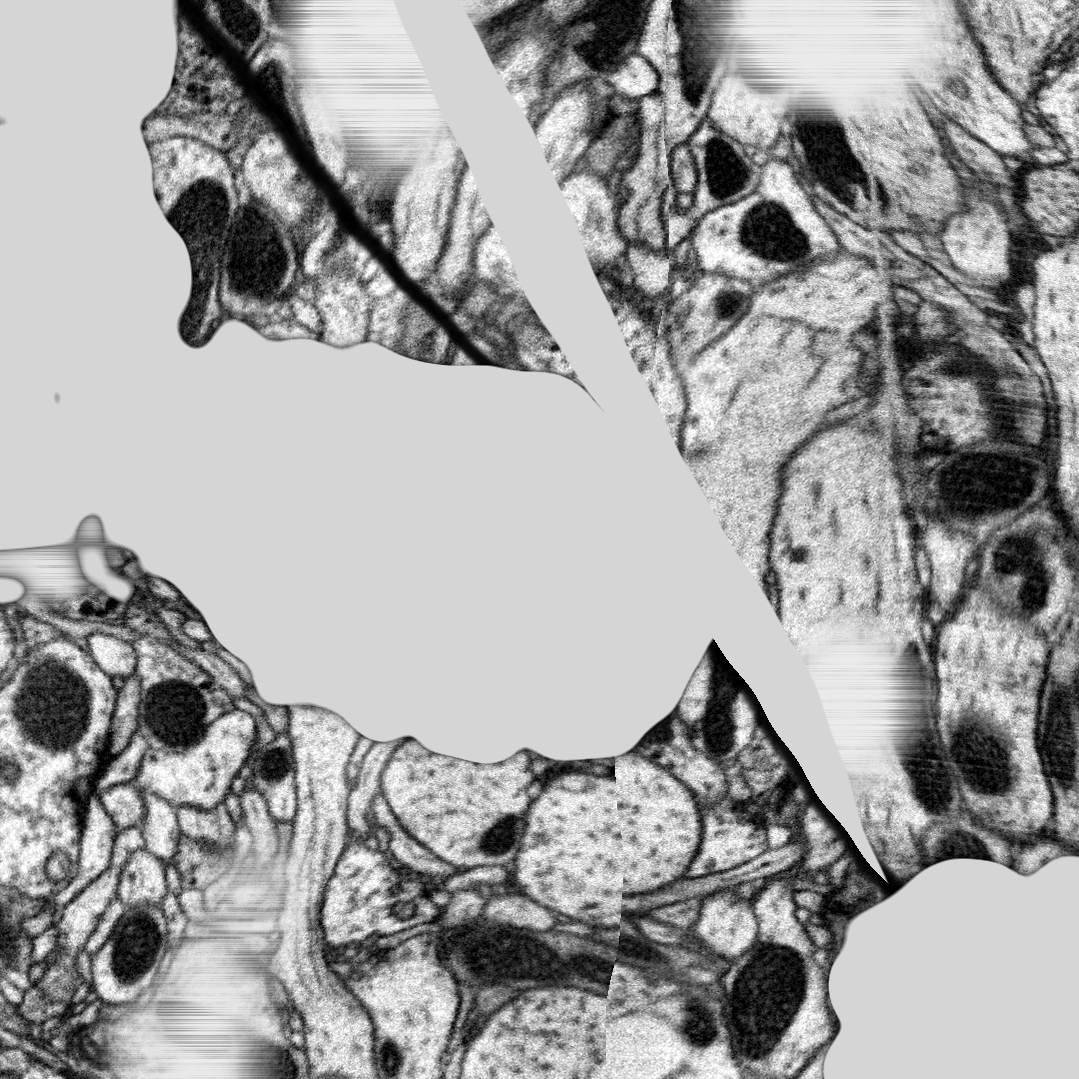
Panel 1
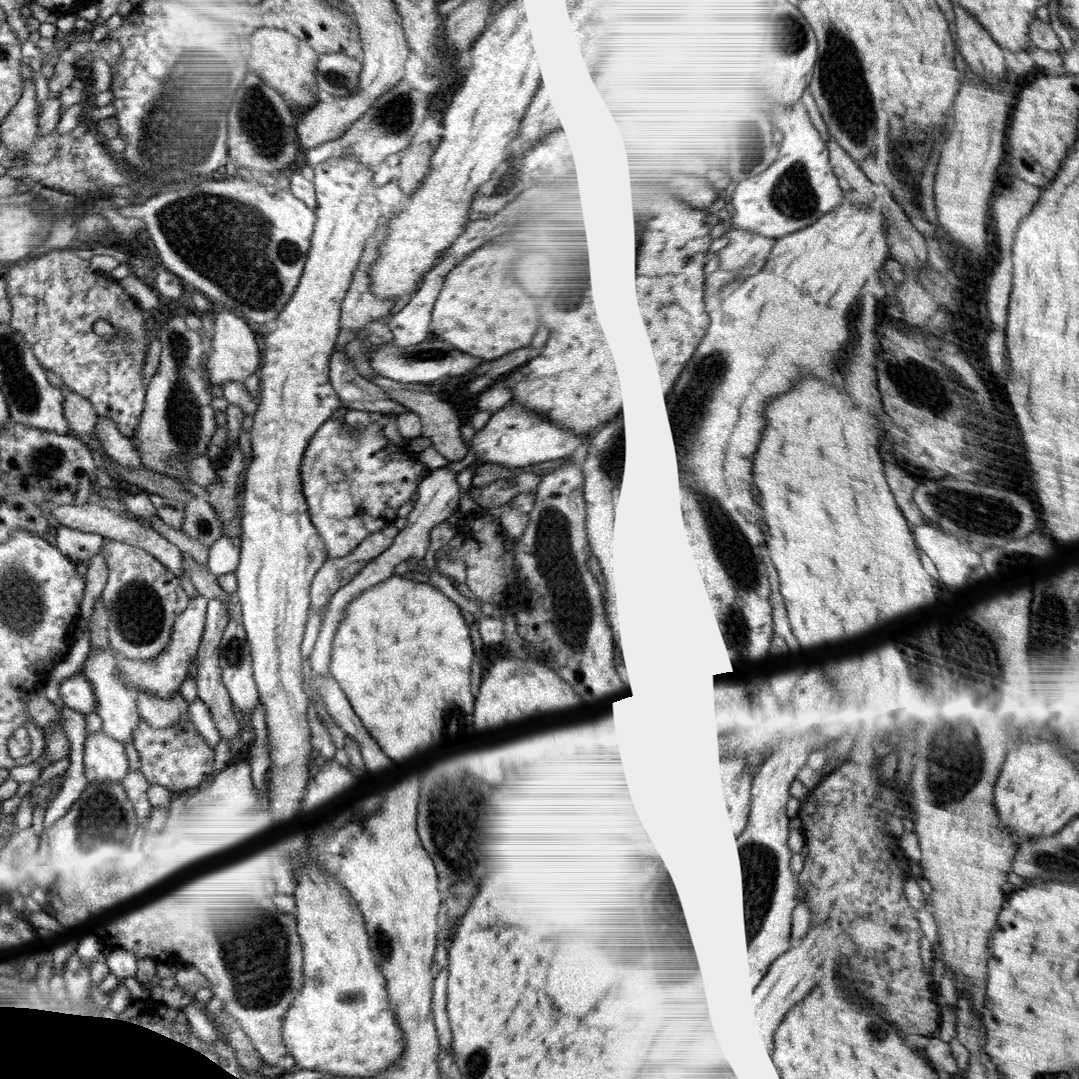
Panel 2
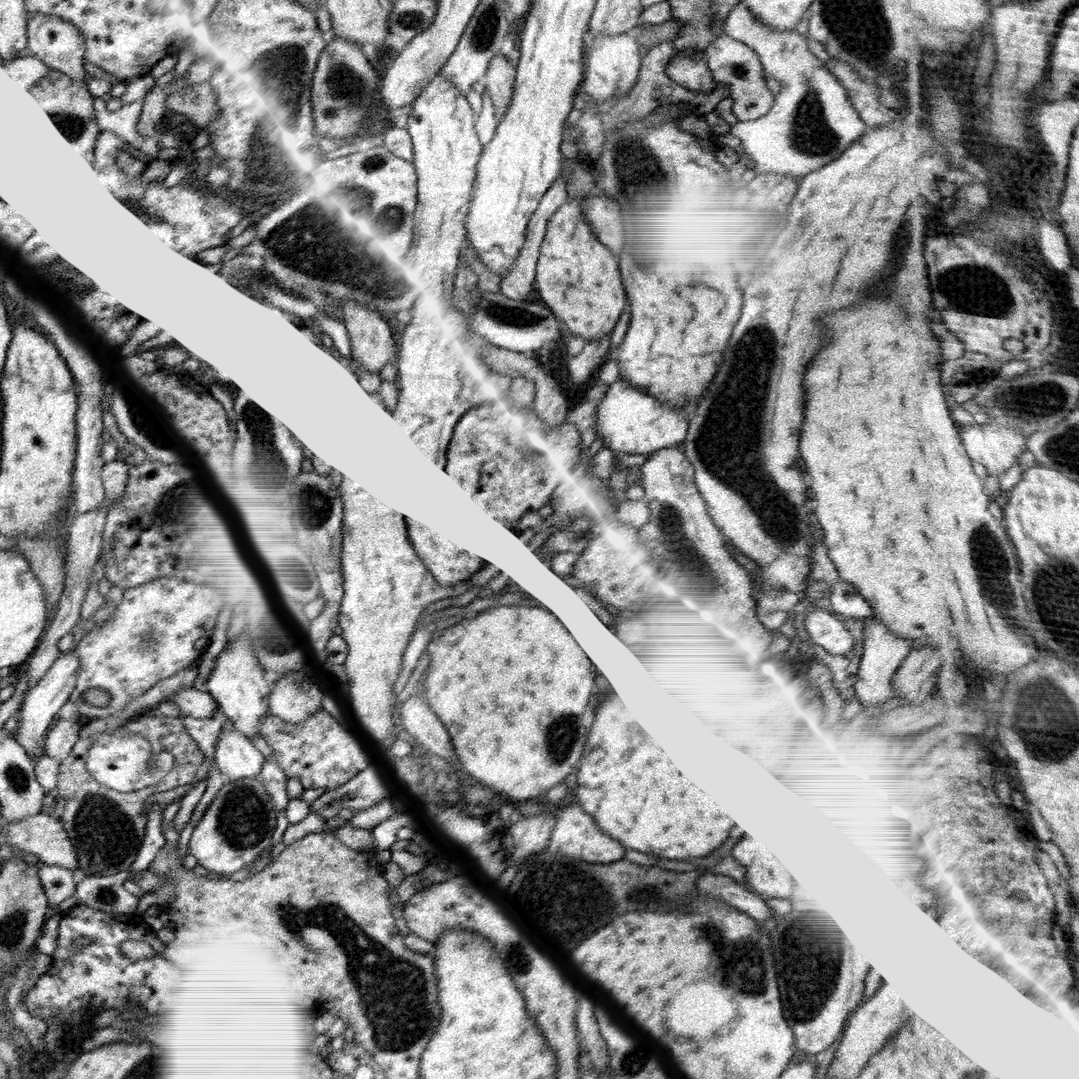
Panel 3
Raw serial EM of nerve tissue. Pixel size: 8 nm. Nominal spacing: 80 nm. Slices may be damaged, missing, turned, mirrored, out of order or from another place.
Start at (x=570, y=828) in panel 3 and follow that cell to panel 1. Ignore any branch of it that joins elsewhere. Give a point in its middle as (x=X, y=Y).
(x=516, y=911)

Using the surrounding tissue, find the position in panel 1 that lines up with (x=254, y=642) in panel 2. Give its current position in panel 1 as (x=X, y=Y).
(x=300, y=748)

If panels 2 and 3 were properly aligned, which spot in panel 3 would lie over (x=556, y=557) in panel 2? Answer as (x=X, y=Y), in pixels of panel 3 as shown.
(x=678, y=544)

